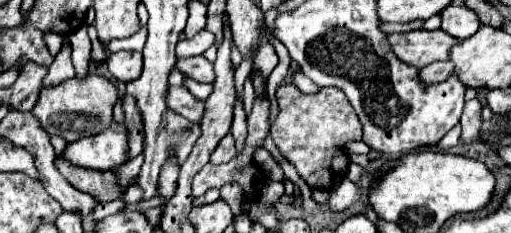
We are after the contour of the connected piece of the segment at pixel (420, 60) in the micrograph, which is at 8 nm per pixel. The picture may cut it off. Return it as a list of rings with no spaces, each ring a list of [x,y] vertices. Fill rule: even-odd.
[[[411,30],[401,34],[389,34],[387,40],[395,56],[415,68],[423,68],[435,60],[447,60],[449,48],[457,44],[457,40],[443,30]]]

